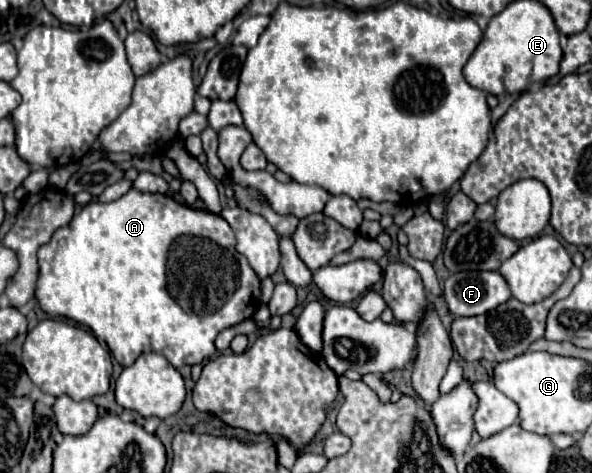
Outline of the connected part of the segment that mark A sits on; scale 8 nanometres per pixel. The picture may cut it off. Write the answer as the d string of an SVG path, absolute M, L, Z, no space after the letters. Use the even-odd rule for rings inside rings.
M131 189L129 193L125 193L121 199L111 201L111 203L99 203L99 201L91 201L87 203L81 213L77 213L71 223L67 227L59 227L51 241L47 245L43 245L39 249L39 279L37 279L37 289L35 289L35 297L41 305L41 309L51 315L51 317L67 317L73 319L85 327L89 327L93 331L93 335L97 339L103 339L107 343L107 347L111 349L113 357L117 359L117 363L121 367L129 367L135 363L135 359L141 353L161 353L163 357L167 357L167 361L173 367L183 367L183 365L195 365L195 363L203 363L205 359L213 357L215 353L215 337L227 329L233 327L245 319L249 319L257 305L259 305L259 297L261 297L261 283L259 277L255 275L255 271L249 267L247 259L237 253L235 249L235 235L233 229L227 225L227 221L223 221L223 217L209 213L209 211L201 211L201 209L191 209L187 205L177 203L175 199L167 197L167 195L157 195L157 193L141 193L137 189Z

